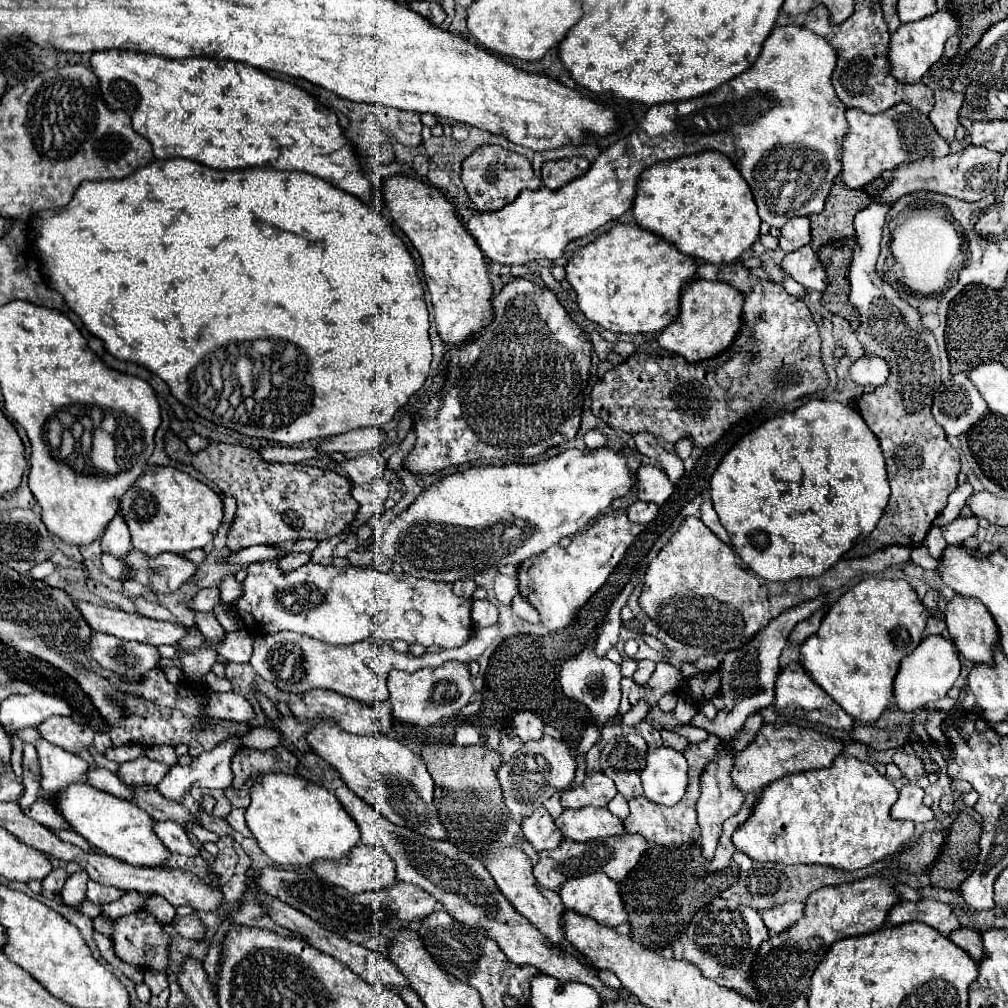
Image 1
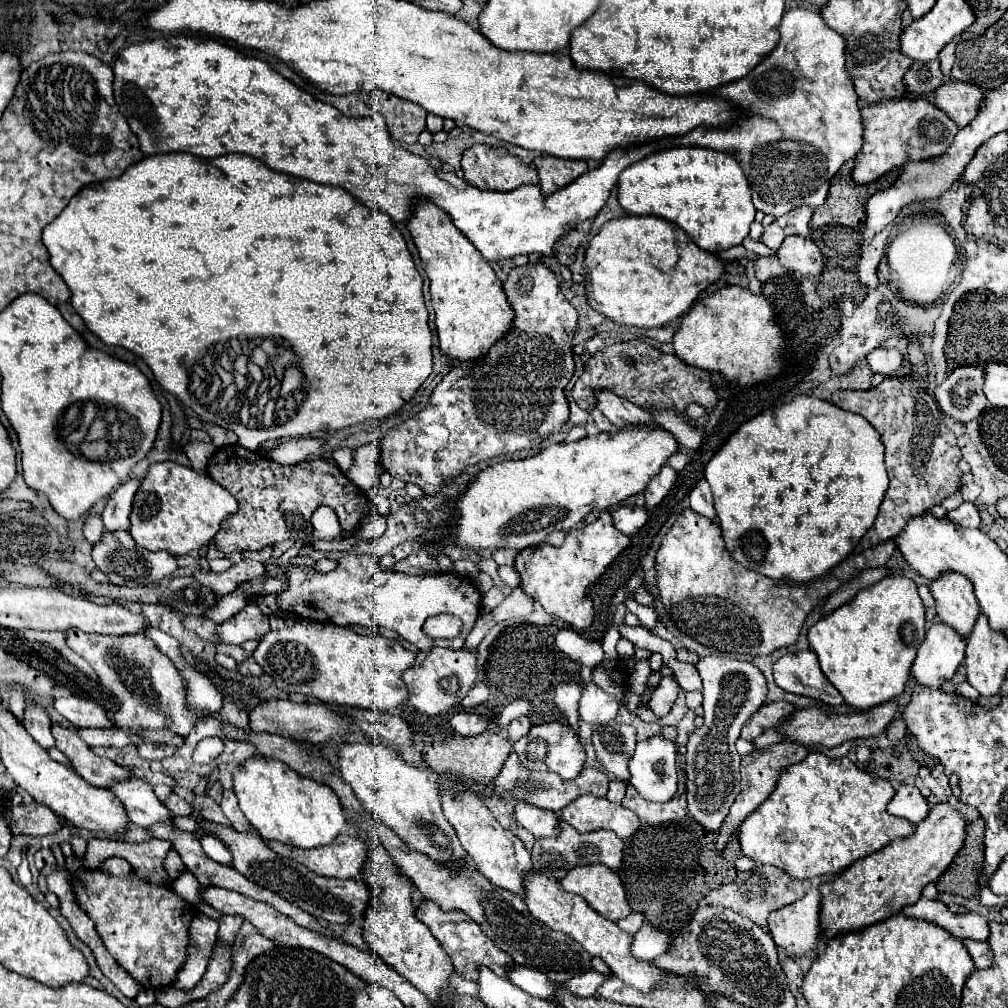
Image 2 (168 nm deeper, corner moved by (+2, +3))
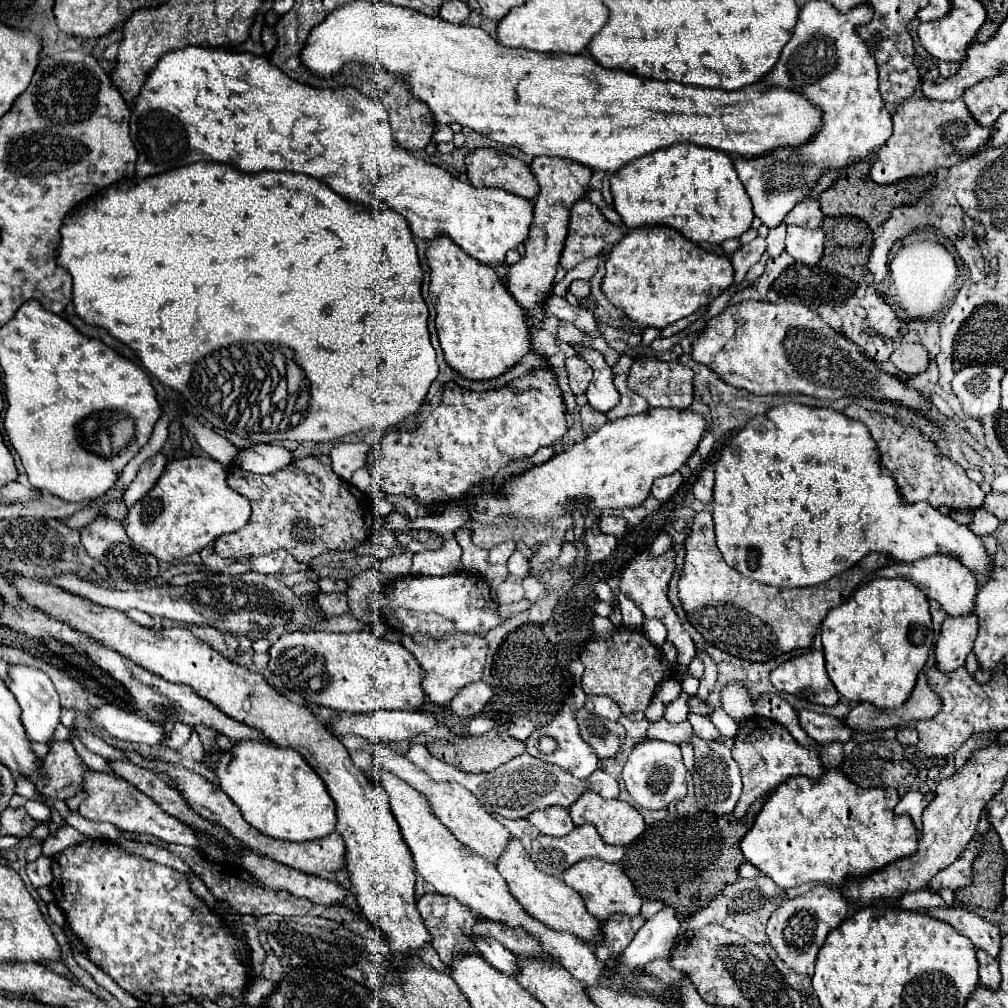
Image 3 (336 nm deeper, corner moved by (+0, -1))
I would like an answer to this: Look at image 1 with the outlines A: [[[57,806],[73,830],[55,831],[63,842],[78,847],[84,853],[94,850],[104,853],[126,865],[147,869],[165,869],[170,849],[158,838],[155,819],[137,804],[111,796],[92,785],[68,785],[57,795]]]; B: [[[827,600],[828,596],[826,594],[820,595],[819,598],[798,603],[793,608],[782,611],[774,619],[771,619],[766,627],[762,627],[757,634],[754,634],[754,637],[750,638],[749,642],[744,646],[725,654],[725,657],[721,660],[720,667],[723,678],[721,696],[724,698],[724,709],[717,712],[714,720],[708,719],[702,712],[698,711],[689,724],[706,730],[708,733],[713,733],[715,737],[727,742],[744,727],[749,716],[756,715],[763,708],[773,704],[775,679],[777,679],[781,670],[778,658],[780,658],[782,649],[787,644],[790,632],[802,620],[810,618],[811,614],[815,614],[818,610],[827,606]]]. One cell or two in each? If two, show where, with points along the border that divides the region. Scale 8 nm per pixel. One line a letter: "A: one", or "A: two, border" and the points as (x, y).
A: two, border (73, 829), (84, 838), (94, 849)
B: one

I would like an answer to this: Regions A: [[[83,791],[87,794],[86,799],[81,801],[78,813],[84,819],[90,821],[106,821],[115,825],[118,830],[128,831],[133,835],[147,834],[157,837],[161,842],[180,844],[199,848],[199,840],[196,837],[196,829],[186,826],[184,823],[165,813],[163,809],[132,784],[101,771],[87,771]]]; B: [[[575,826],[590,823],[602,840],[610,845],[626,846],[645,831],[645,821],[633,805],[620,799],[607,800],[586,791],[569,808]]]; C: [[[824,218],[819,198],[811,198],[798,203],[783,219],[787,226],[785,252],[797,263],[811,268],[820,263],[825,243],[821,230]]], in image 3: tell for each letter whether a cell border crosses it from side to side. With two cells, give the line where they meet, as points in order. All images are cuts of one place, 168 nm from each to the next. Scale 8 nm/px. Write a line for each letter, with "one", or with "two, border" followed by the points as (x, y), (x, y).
A: one
B: one
C: two, border (787, 226), (795, 224), (812, 229), (820, 228)

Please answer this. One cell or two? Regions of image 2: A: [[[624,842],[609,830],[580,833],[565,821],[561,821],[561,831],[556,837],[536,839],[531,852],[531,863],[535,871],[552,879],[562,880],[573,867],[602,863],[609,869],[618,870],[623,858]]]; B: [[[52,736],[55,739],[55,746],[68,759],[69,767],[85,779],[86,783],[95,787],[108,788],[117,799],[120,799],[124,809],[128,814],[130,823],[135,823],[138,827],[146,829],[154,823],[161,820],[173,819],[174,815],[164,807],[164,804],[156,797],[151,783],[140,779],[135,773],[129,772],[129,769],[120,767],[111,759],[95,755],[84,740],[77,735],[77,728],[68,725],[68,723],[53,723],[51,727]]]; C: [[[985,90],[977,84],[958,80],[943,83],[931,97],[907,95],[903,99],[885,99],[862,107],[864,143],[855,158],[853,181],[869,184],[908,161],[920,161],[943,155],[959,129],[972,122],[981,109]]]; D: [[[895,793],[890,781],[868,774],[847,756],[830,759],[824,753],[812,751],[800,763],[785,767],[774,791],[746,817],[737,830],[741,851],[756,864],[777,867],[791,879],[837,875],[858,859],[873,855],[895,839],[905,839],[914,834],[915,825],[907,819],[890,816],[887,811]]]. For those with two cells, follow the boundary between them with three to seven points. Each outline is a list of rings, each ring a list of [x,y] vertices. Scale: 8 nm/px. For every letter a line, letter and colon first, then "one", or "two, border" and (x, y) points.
A: one
B: two, border (130, 772), (126, 779), (113, 781), (107, 787)
C: two, border (930, 97), (930, 101), (935, 106), (938, 106), (959, 128)
D: one

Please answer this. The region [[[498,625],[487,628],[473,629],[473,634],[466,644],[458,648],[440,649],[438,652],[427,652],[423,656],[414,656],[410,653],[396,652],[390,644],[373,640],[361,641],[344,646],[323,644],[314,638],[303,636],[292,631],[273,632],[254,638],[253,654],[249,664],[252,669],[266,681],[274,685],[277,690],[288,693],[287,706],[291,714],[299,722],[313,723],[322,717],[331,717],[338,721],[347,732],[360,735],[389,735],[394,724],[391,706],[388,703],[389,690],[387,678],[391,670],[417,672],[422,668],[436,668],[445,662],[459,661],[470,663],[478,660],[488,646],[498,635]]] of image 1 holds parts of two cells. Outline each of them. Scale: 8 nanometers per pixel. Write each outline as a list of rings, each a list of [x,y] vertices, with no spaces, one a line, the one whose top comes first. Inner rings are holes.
[[[495,625],[481,629],[474,628],[466,644],[458,648],[427,652],[423,656],[396,652],[386,642],[367,640],[344,646],[332,646],[292,631],[273,632],[254,638],[253,654],[249,664],[266,683],[274,685],[282,692],[301,694],[301,692],[314,689],[332,690],[354,701],[366,705],[377,705],[388,701],[387,678],[391,670],[398,669],[414,673],[422,668],[434,669],[450,661],[465,663],[476,661],[494,642],[498,635],[498,627]]]
[[[314,689],[308,692],[288,693],[287,706],[291,710],[291,714],[299,722],[313,723],[322,717],[331,717],[338,721],[340,726],[347,732],[360,735],[389,735],[394,724],[391,713],[391,706],[388,701],[377,705],[366,705],[358,701],[354,701],[347,696],[341,696],[332,690]]]

